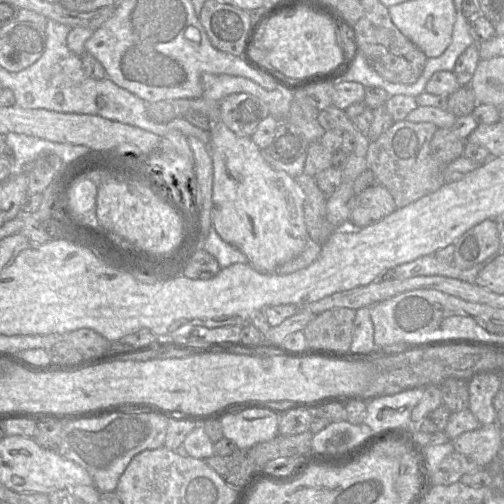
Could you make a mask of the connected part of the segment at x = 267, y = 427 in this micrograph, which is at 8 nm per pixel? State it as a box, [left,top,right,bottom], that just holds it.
[222,409,279,449]

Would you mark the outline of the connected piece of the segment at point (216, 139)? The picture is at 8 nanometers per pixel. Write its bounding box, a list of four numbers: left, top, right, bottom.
[207,121,307,273]

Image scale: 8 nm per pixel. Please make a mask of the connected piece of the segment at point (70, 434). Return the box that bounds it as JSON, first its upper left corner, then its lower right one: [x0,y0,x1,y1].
[58,413,168,492]

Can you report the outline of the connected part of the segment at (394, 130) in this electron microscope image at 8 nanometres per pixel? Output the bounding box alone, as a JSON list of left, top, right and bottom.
[366,119,445,209]

